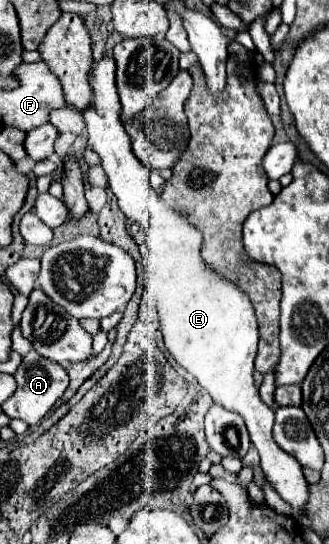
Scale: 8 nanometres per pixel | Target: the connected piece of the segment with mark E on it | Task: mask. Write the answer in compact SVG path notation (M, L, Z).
M102 58L98 66L90 70L90 86L94 102L86 110L86 134L88 148L100 154L102 168L108 174L108 184L118 198L120 210L128 220L140 224L146 234L148 252L146 278L154 286L156 310L164 334L166 350L172 358L186 368L202 388L214 398L214 402L238 412L252 436L252 444L260 452L262 470L276 492L292 504L292 518L300 520L300 512L308 500L308 482L304 480L302 466L294 456L286 454L272 438L274 412L268 408L254 386L254 358L258 346L258 324L250 298L230 280L220 276L200 256L202 232L186 220L186 216L166 206L154 188L148 184L148 168L134 156L130 136L120 120L120 100L116 92L116 64L110 58Z

